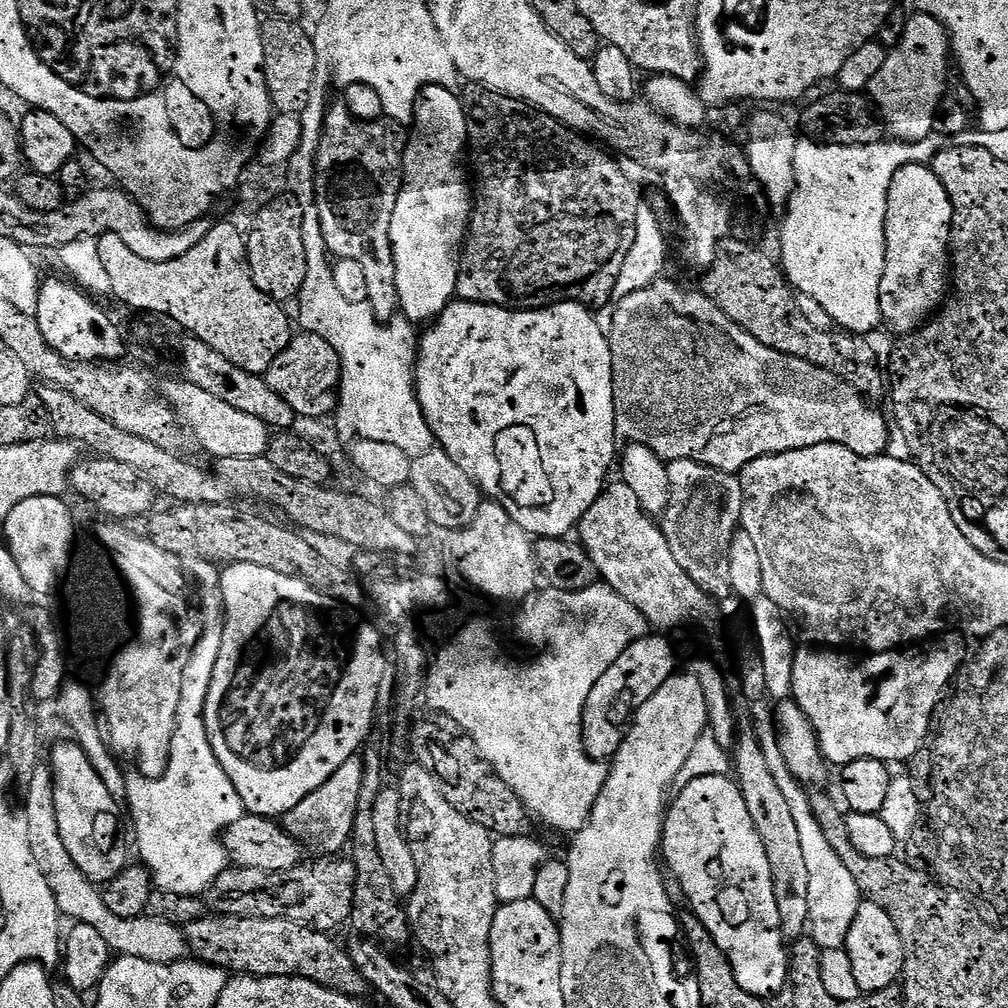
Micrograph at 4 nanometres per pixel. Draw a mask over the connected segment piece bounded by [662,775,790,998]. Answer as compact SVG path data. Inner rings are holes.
M698 777L675 795L666 808L662 860L692 903L690 910L726 954L738 986L761 998L785 991L790 952L780 928L775 882L766 847L735 779Z

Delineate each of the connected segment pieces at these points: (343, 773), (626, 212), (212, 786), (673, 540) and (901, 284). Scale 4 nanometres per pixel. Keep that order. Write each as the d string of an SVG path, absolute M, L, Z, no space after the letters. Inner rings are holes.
M359 755L352 756L338 766L334 774L318 790L306 794L294 810L290 810L282 818L282 827L290 833L305 849L317 848L320 854L340 854L352 838L352 827L356 821L356 807L360 801L362 790L362 774L364 762Z
M472 90L466 96L466 111L468 114L468 143L467 151L472 156L472 168L476 171L476 184L474 180L474 203L472 218L468 226L468 235L462 245L458 257L460 273L456 279L456 296L462 300L469 300L475 304L493 304L499 308L515 308L517 310L531 310L533 308L546 308L549 304L563 304L565 302L580 302L585 295L595 295L599 292L601 274L608 273L615 278L622 270L622 264L630 254L635 240L635 222L638 217L639 204L642 201L642 192L639 187L632 184L619 169L619 159L613 158L599 143L588 148L592 143L587 135L568 128L558 122L553 116L548 116L531 104L524 104L513 96L504 96L500 92L487 90Z
M208 758L201 768L169 767L164 776L148 779L139 774L129 775L127 811L132 812L131 827L135 829L136 847L139 859L152 874L153 885L159 891L170 894L200 896L207 893L213 884L229 867L230 861L224 853L222 833L228 825L238 822L246 814L244 803L238 798L238 790L214 758Z
M670 466L664 473L670 498L660 527L672 556L681 568L689 572L718 565L721 557L722 562L729 555L733 536L740 524L742 492L739 479L733 473L703 466ZM684 540L692 544L692 552L684 548Z
M907 164L894 174L886 206L886 270L880 314L896 334L915 332L945 303L943 258L952 242L952 203L928 164Z

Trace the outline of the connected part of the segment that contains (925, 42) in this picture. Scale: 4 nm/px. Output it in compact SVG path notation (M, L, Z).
M913 15L902 42L887 53L884 65L870 85L870 99L887 131L891 135L893 132L897 141L913 142L933 133L936 111L949 87L948 60L950 64L950 41L944 23L934 16Z

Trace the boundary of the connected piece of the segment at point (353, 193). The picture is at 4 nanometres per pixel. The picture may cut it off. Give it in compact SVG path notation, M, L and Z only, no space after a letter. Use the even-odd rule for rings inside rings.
M342 105L336 112L324 118L324 136L317 154L316 186L317 204L321 214L322 234L333 257L360 262L365 268L368 293L367 304L377 319L387 322L398 312L398 290L396 289L396 267L392 261L390 222L398 194L404 189L404 149L406 132L401 125L387 119L374 122L355 120Z

